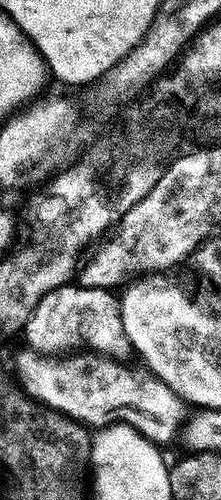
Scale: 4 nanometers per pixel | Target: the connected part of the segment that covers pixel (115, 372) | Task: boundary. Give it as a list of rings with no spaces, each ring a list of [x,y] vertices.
[[[28,350],[19,352],[19,369],[30,385],[30,390],[42,396],[56,408],[64,409],[93,425],[101,419],[117,416],[142,427],[142,431],[160,441],[166,436],[167,429],[176,431],[181,428],[183,400],[156,377],[145,375],[141,381],[128,368],[101,354],[80,354],[73,360],[63,360],[53,364],[43,361]]]

